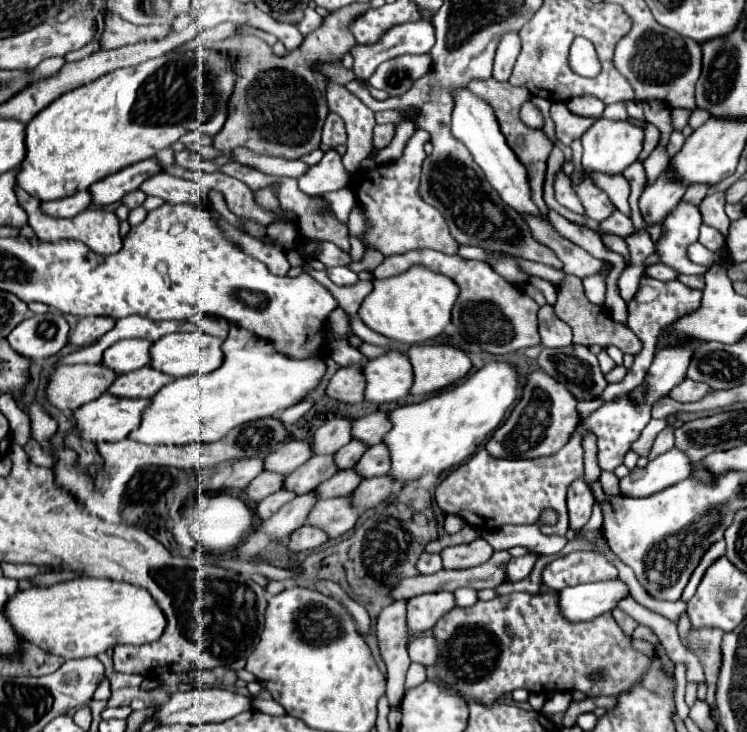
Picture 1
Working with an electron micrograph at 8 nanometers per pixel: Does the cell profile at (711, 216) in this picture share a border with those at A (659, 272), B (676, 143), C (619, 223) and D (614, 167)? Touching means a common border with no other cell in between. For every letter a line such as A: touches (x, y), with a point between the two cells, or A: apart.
A: apart
B: apart
C: apart
D: apart

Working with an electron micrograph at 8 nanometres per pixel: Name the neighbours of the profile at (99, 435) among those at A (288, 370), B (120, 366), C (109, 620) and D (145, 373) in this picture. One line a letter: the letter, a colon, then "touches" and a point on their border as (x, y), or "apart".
A: touches (141, 418)
B: apart
C: apart
D: touches (128, 397)

